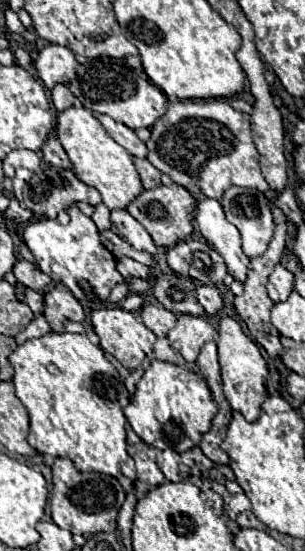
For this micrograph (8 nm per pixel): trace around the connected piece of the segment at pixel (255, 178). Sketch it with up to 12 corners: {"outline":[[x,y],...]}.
{"outline":[[171,102],[147,160],[191,194],[273,198],[251,116]]}

